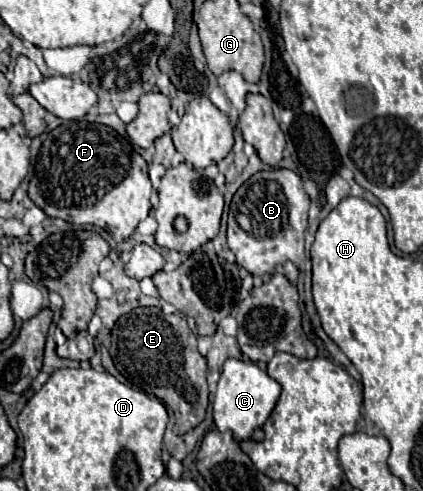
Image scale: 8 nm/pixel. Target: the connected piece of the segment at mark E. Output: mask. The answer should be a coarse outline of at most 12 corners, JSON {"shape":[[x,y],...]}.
{"shape":[[138,307],[112,329],[116,369],[202,423],[206,359],[180,315]]}

